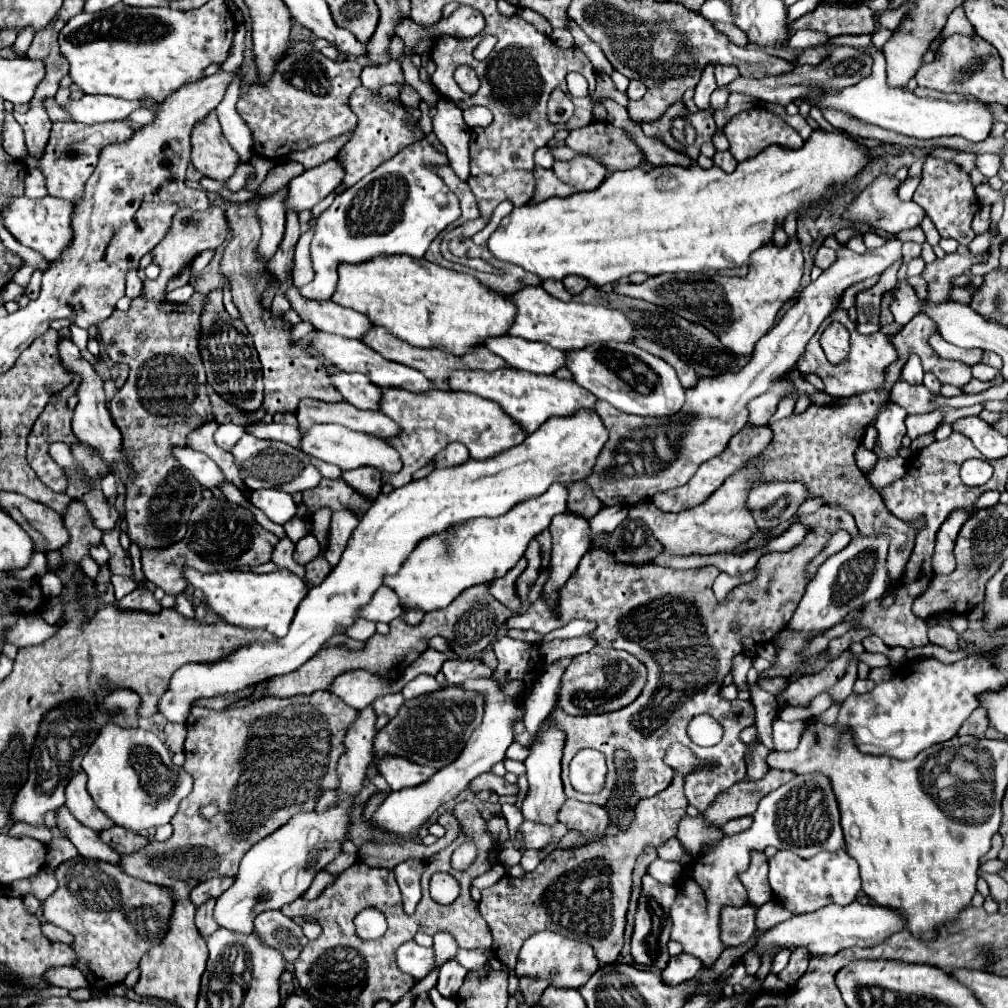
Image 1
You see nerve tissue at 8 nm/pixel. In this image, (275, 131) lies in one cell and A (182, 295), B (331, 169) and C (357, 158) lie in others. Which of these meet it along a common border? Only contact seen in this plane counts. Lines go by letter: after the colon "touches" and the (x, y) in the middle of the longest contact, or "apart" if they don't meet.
A: apart
B: apart
C: touches (351, 108)

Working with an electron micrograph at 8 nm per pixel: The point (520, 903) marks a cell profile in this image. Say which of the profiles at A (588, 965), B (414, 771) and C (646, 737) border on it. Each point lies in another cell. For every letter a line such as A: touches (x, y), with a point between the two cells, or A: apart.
A: touches (562, 934)
B: apart
C: touches (673, 767)

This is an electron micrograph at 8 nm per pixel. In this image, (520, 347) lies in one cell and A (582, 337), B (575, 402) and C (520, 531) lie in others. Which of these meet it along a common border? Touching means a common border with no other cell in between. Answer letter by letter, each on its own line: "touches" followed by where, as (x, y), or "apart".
A: touches (538, 342)
B: touches (532, 372)
C: apart

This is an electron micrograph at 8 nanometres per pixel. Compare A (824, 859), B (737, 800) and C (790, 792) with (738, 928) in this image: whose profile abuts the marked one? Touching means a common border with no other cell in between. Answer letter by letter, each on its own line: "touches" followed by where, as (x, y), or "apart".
A: apart
B: apart
C: touches (720, 921)

